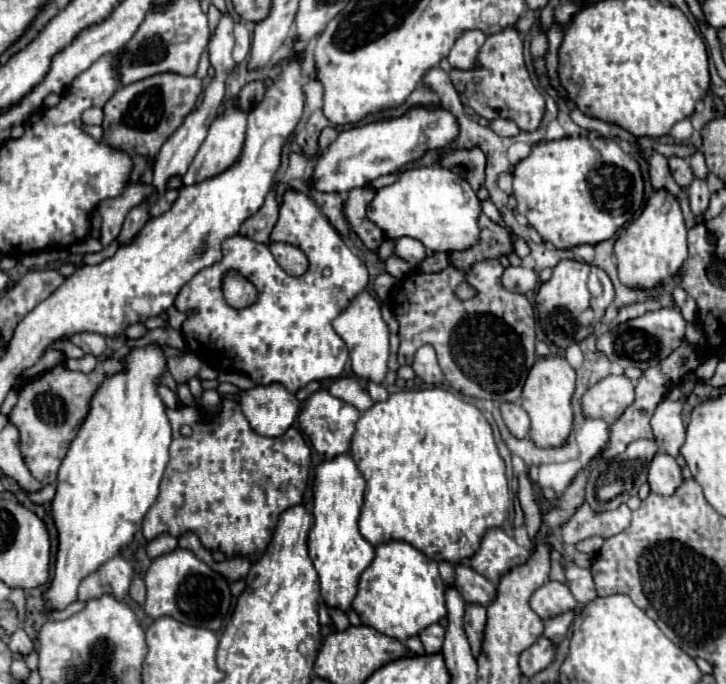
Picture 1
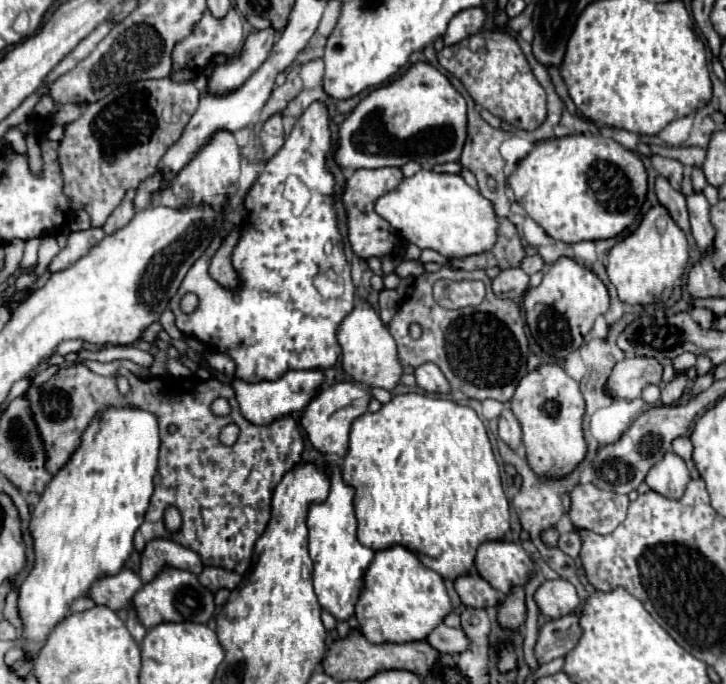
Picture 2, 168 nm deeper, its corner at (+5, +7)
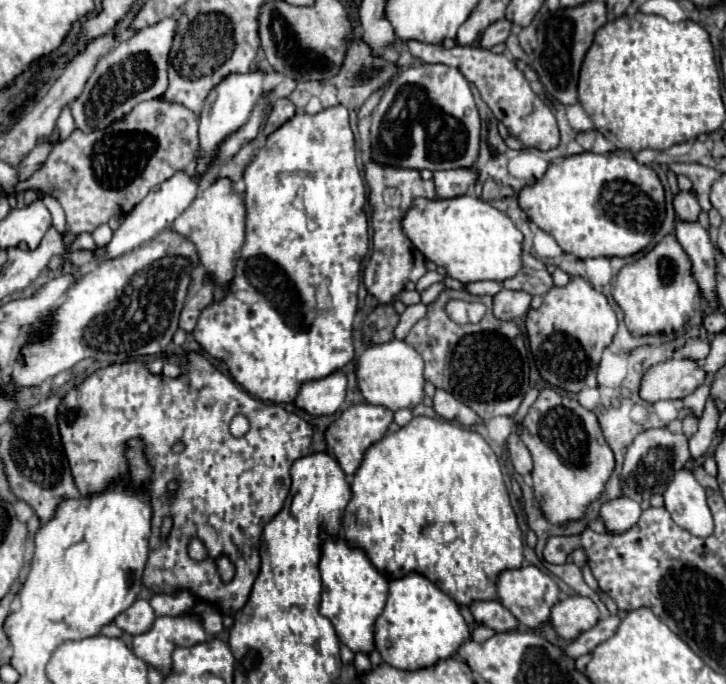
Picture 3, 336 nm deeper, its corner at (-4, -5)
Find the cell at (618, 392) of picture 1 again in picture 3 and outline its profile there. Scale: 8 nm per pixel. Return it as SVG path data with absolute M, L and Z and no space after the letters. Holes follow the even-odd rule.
M672 358L646 370L640 382L640 398L654 404L658 400L686 398L704 382L698 362Z

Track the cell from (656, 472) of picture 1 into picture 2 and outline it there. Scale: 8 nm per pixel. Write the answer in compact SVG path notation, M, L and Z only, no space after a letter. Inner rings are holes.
M667 452L663 456L663 460L659 464L655 464L655 468L651 468L651 472L647 474L645 482L649 484L649 488L669 500L679 500L689 484L691 476L689 470L683 462L683 458L679 458L673 452Z

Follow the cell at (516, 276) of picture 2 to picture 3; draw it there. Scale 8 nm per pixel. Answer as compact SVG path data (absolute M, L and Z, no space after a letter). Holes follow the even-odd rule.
M500 290L494 296L494 316L500 320L516 320L530 310L532 296L520 290Z

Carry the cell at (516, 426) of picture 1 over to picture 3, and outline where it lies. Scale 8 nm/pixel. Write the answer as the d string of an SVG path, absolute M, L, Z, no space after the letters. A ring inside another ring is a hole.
M510 434L508 450L510 450L510 460L514 464L514 470L522 476L530 474L532 472L532 456L530 456L528 448L524 446L524 442L520 440L518 434Z

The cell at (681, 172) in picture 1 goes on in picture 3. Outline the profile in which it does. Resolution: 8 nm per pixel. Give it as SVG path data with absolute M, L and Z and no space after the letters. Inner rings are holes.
M678 192L674 198L674 208L680 220L696 220L700 214L700 204L690 192Z

